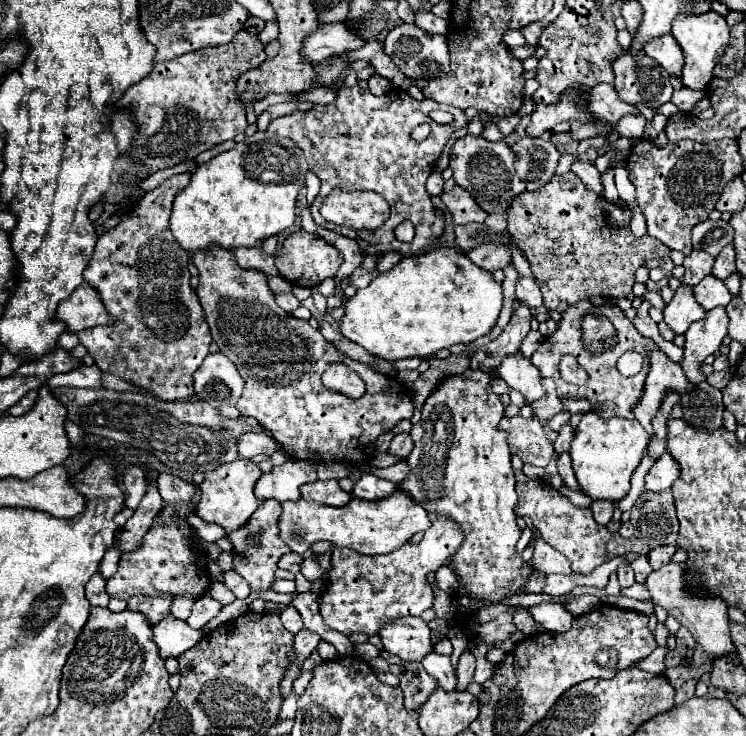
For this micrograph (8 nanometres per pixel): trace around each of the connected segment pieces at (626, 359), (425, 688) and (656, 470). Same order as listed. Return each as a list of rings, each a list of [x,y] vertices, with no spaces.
[[[625,352],[619,362],[617,362],[617,368],[623,376],[633,376],[633,374],[639,374],[641,372],[641,366],[643,366],[643,356],[639,352]]]
[[[405,662],[397,666],[393,664],[389,670],[399,678],[399,688],[403,690],[407,710],[417,710],[437,688],[437,680],[425,674],[421,662]]]
[[[665,452],[649,468],[649,474],[645,476],[645,490],[649,490],[649,492],[663,492],[663,490],[671,488],[671,484],[677,480],[677,476],[679,476],[679,466],[675,464],[673,456],[669,456]]]

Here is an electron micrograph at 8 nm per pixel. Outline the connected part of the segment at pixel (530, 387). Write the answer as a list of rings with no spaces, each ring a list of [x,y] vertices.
[[[521,350],[515,352],[515,354],[511,354],[511,356],[507,356],[495,368],[495,372],[513,390],[519,390],[525,396],[525,400],[527,400],[529,406],[545,394],[545,390],[543,390],[543,386],[539,382],[539,368],[533,366],[533,362],[529,358],[525,358],[521,354]]]

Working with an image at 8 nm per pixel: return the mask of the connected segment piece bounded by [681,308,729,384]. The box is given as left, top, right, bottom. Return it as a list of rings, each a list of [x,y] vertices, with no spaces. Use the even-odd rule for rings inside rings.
[[[717,308],[717,310],[707,312],[703,320],[695,322],[685,332],[681,366],[685,368],[687,380],[691,384],[699,384],[707,378],[701,366],[707,356],[719,352],[721,342],[727,336],[727,322],[729,318],[725,318],[725,308]]]

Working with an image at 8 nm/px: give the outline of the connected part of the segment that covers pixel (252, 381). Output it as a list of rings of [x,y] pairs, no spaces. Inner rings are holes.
[[[209,246],[207,250],[195,252],[195,254],[193,254],[193,264],[195,264],[197,270],[199,270],[197,296],[199,296],[199,302],[201,302],[201,306],[203,306],[203,310],[205,310],[205,320],[207,320],[207,324],[209,324],[209,328],[211,328],[213,342],[215,342],[215,344],[219,346],[219,350],[221,350],[221,352],[223,352],[223,354],[225,354],[225,356],[237,366],[241,378],[245,380],[243,394],[241,394],[241,398],[237,400],[235,408],[239,410],[241,416],[253,416],[253,418],[257,418],[259,424],[265,426],[265,428],[271,432],[271,436],[283,446],[283,450],[287,452],[287,456],[291,456],[293,460],[309,460],[309,462],[317,462],[317,464],[319,464],[319,462],[349,462],[349,464],[355,464],[355,466],[359,466],[359,464],[367,464],[367,462],[371,460],[373,452],[375,452],[375,440],[377,440],[383,432],[389,432],[397,422],[401,422],[401,420],[409,420],[409,418],[413,416],[415,406],[413,406],[413,402],[411,402],[411,394],[409,394],[409,390],[407,390],[399,380],[395,380],[395,378],[387,378],[387,376],[375,372],[373,368],[369,368],[369,366],[365,366],[365,364],[353,362],[351,358],[343,356],[343,354],[341,354],[331,342],[327,342],[319,330],[311,328],[311,324],[309,324],[307,320],[299,320],[299,318],[293,318],[291,314],[283,312],[283,310],[277,306],[275,296],[271,294],[271,290],[269,290],[269,286],[267,286],[267,276],[265,276],[263,272],[241,268],[241,266],[235,262],[233,252],[231,252],[231,250],[225,250],[225,248],[221,248],[221,246]],[[333,362],[343,362],[347,368],[351,368],[353,372],[357,372],[357,374],[361,376],[361,380],[363,380],[365,386],[367,386],[367,392],[365,392],[361,398],[353,400],[353,398],[347,398],[347,396],[343,396],[343,394],[331,392],[331,390],[327,390],[327,388],[323,386],[323,382],[321,382],[321,374],[325,372],[327,364],[333,364]]]

